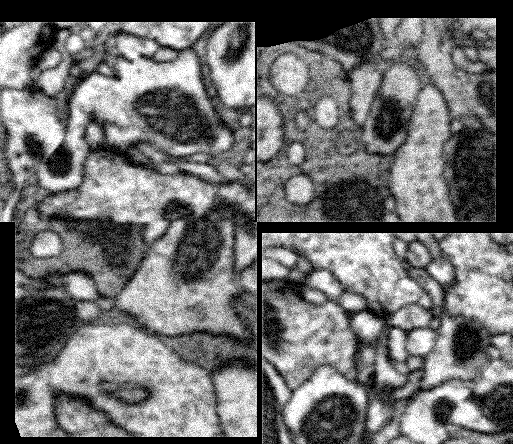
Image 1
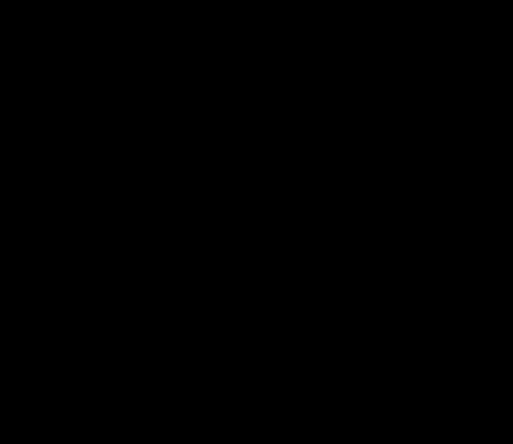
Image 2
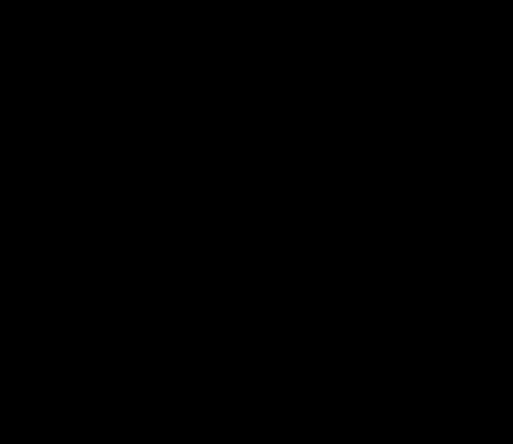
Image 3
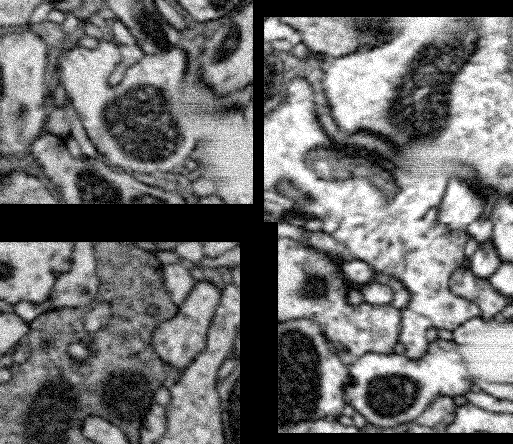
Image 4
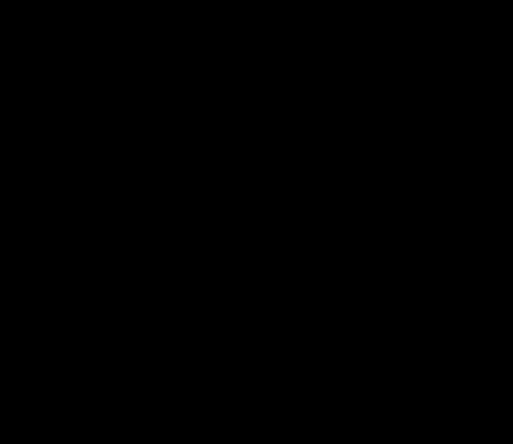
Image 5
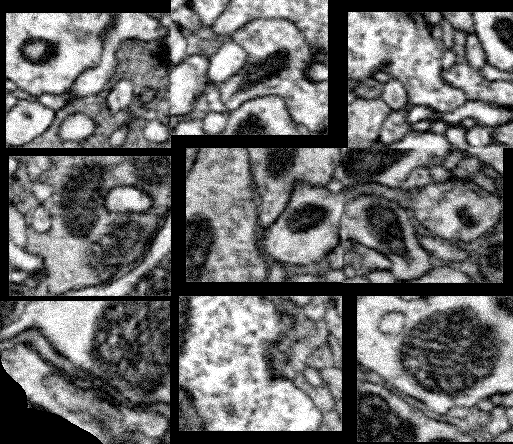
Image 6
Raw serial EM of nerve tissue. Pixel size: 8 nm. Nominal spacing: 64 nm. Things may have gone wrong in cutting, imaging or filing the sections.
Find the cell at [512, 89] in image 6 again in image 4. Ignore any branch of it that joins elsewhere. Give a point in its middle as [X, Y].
[481, 292]

